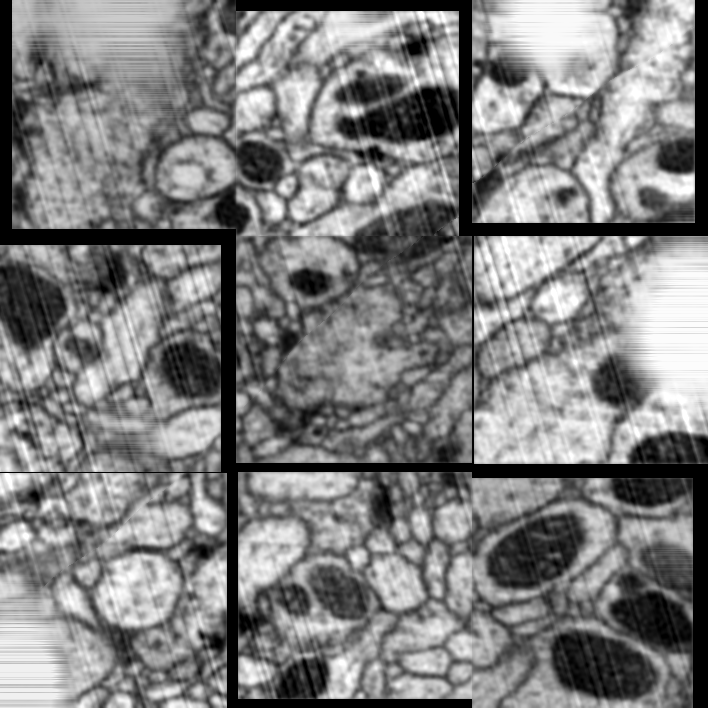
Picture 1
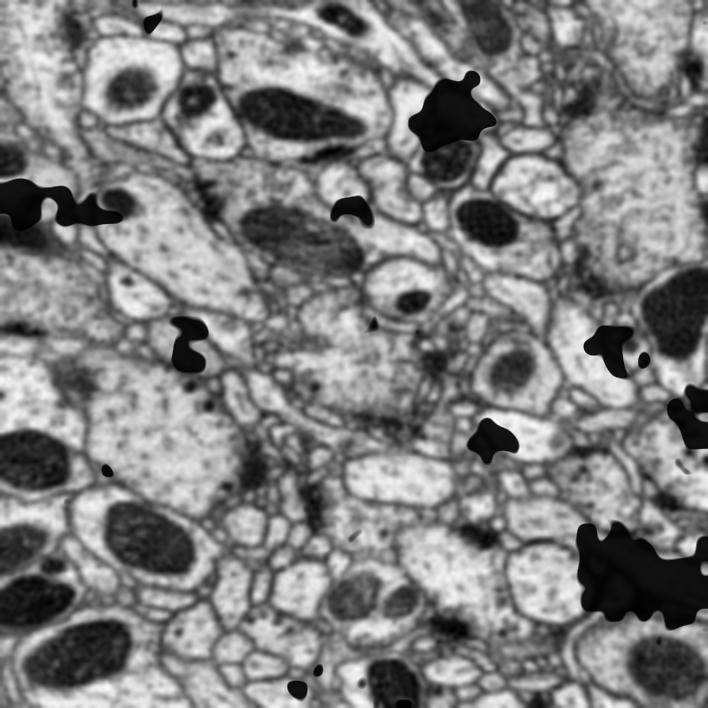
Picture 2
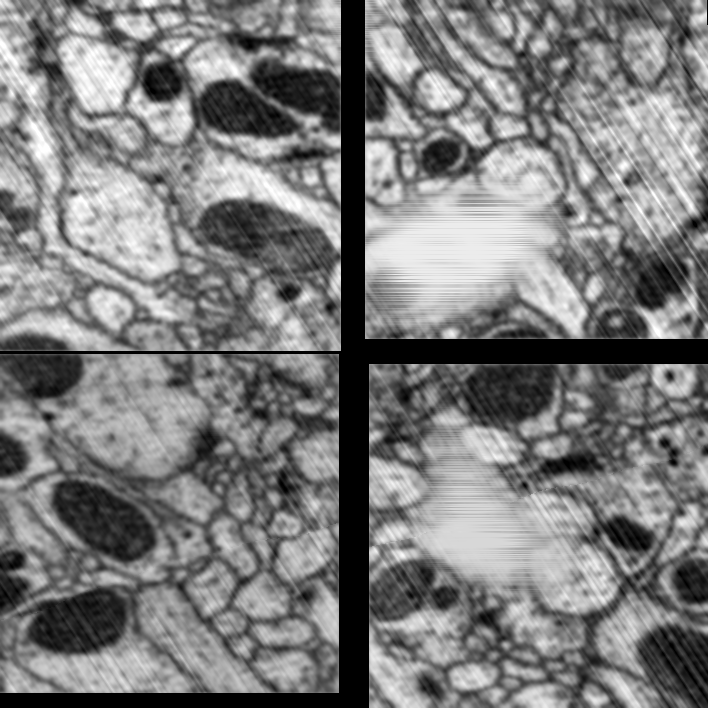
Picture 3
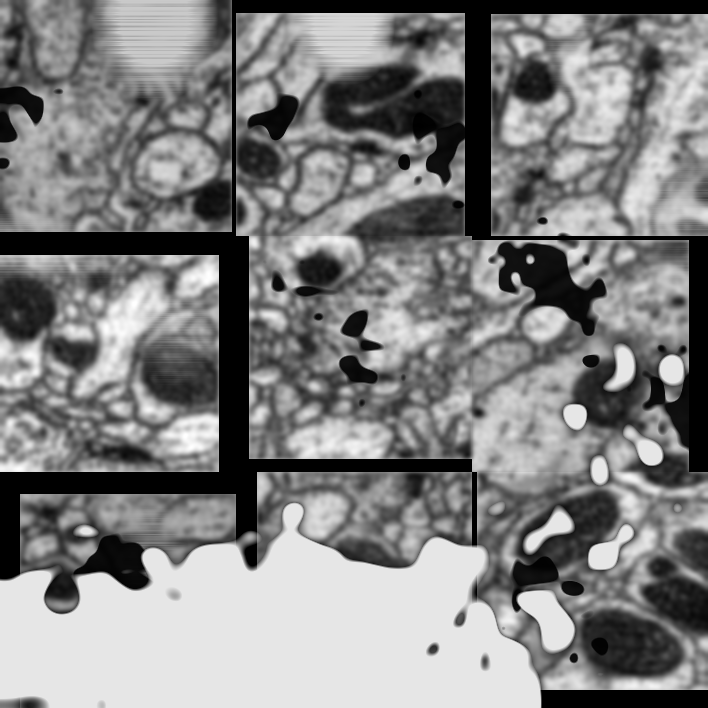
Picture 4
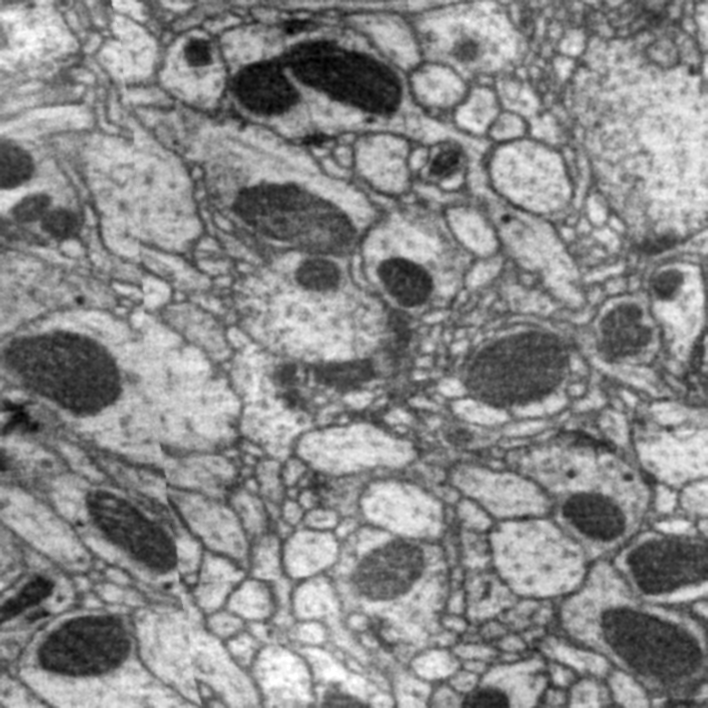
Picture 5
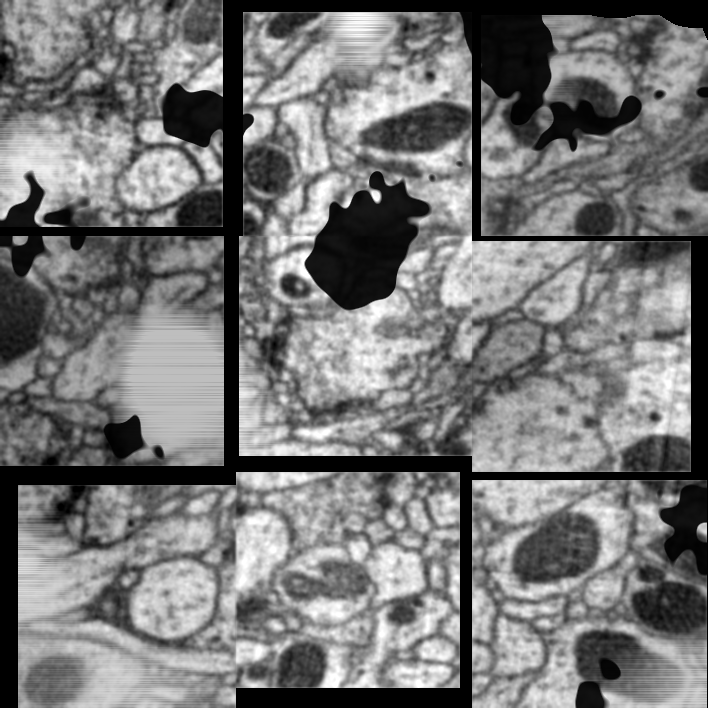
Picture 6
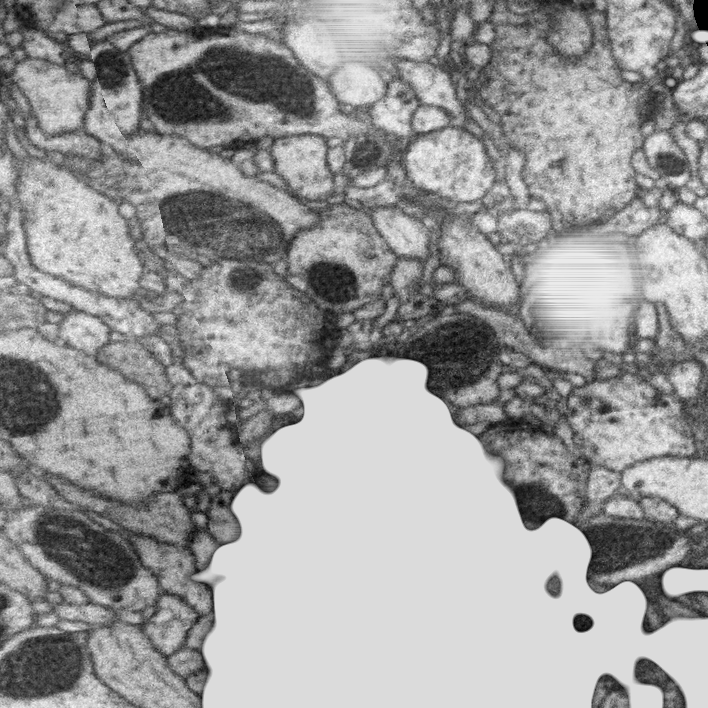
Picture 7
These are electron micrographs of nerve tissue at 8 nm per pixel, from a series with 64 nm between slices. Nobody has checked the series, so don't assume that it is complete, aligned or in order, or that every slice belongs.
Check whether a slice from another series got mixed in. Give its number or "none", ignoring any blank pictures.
none

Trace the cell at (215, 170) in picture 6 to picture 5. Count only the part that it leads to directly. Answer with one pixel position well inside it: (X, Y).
(476, 115)

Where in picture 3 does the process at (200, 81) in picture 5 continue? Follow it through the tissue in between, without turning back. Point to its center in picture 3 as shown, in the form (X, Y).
(164, 102)

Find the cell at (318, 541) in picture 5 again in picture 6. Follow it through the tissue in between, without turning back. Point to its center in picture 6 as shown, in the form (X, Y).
(397, 574)

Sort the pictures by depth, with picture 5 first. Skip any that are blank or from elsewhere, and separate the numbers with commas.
5, 7, 3, 4, 1, 2, 6

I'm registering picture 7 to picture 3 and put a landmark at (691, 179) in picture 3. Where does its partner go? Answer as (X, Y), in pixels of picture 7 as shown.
(622, 160)

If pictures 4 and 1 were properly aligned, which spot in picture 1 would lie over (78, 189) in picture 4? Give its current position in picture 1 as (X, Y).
(102, 193)

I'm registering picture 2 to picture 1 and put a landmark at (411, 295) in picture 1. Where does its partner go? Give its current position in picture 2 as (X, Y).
(284, 295)

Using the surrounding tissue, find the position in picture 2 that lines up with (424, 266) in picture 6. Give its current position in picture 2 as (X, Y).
(286, 282)

